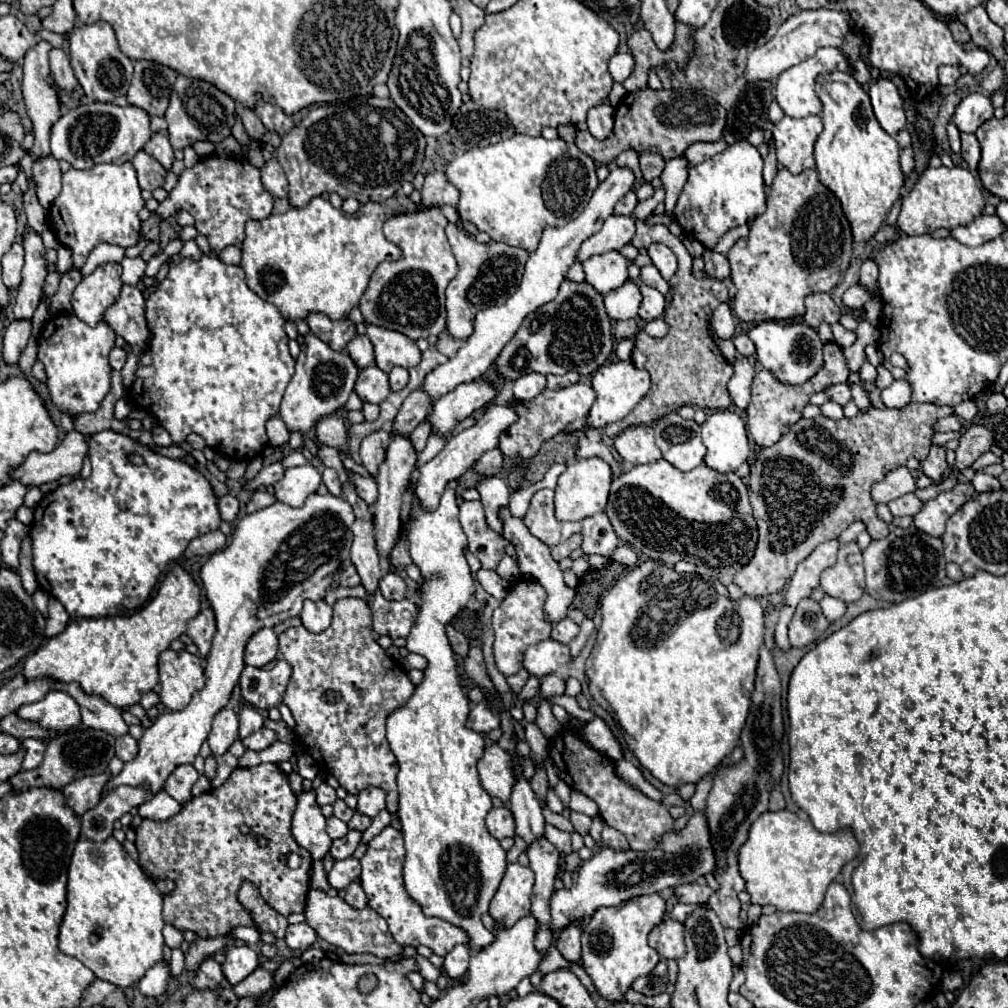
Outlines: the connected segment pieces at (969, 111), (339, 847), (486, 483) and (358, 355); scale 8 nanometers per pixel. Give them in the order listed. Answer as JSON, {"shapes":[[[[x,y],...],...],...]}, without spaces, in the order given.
{"shapes":[[[[970,93],[960,101],[954,113],[954,123],[964,133],[974,133],[986,119],[994,117],[994,107],[988,95]]],[[[350,829],[350,831],[346,833],[346,837],[336,839],[336,841],[332,843],[332,847],[330,847],[330,855],[332,855],[336,861],[346,859],[346,857],[350,857],[350,855],[354,853],[354,849],[360,845],[360,841],[362,841],[362,831],[354,831],[354,829]]],[[[484,477],[478,481],[478,493],[480,493],[480,501],[484,505],[486,511],[486,523],[492,531],[498,531],[498,535],[502,535],[502,523],[498,523],[498,507],[506,507],[510,501],[510,491],[506,481],[502,481],[500,477]]],[[[356,335],[350,343],[348,343],[348,353],[354,359],[354,363],[362,369],[368,367],[374,361],[374,347],[370,343],[370,339],[366,335]]]]}

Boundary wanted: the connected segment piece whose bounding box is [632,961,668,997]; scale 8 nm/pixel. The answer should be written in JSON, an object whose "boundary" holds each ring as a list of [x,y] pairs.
{"boundary":[[[660,961],[652,971],[650,975],[646,977],[640,977],[632,983],[632,989],[638,991],[638,993],[644,993],[646,997],[650,995],[660,995],[668,985],[668,975],[666,975],[666,963]]]}

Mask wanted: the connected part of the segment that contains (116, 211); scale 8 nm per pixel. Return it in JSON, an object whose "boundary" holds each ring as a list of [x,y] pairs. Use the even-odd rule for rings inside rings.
{"boundary":[[[94,165],[92,169],[68,169],[62,175],[62,193],[54,199],[48,209],[50,231],[58,241],[74,251],[74,267],[82,269],[86,257],[98,243],[118,245],[128,249],[140,239],[140,219],[138,211],[144,207],[140,197],[140,187],[136,181],[134,165]]]}

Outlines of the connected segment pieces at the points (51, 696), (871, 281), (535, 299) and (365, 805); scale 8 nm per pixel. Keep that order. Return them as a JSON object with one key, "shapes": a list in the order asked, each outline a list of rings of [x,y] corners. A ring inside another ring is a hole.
{"shapes":[[[[50,691],[44,699],[24,705],[18,709],[18,715],[26,721],[36,721],[44,729],[72,729],[80,725],[80,707],[78,703],[62,691]]],[[[866,259],[862,263],[862,271],[860,271],[860,283],[870,291],[874,293],[876,289],[876,281],[878,281],[878,265],[874,259]]],[[[612,167],[608,179],[598,185],[598,189],[594,191],[590,203],[586,205],[586,209],[582,211],[582,215],[578,219],[566,223],[564,227],[546,227],[538,249],[530,253],[530,259],[526,263],[526,271],[522,275],[522,283],[518,285],[514,295],[500,307],[488,307],[488,309],[480,311],[476,315],[476,319],[474,319],[474,333],[468,337],[466,345],[460,347],[458,353],[452,359],[448,359],[444,365],[438,365],[432,373],[428,373],[428,377],[424,381],[424,389],[430,393],[430,397],[434,401],[440,399],[442,395],[450,393],[452,389],[456,389],[460,383],[468,383],[468,381],[474,381],[474,379],[482,377],[486,373],[486,369],[496,361],[502,347],[518,331],[522,319],[528,313],[536,311],[538,307],[550,303],[554,299],[554,295],[558,293],[560,283],[568,275],[570,265],[576,263],[576,255],[578,255],[580,245],[588,237],[592,237],[594,233],[600,231],[604,219],[612,215],[616,201],[622,199],[634,187],[634,183],[636,183],[634,171],[630,171],[626,167]]],[[[366,787],[358,793],[358,807],[356,811],[374,817],[378,811],[386,807],[386,793],[380,787]]]]}

